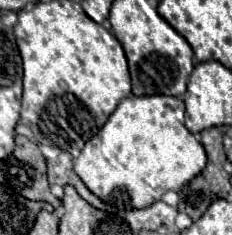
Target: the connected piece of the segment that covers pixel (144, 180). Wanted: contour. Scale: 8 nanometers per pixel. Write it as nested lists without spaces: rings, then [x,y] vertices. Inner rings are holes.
[[[132,95],[132,97],[124,99],[124,101],[116,107],[116,111],[110,115],[110,119],[106,121],[106,125],[102,127],[102,131],[100,131],[96,137],[92,137],[92,139],[84,145],[84,149],[80,151],[78,159],[74,159],[74,173],[76,173],[76,175],[84,181],[84,185],[86,185],[96,197],[100,197],[104,203],[116,205],[118,209],[126,209],[126,211],[130,211],[130,209],[146,209],[146,207],[150,207],[154,201],[160,201],[166,191],[176,191],[176,193],[182,191],[184,185],[188,185],[188,183],[190,183],[196,175],[200,175],[202,169],[206,167],[204,147],[202,147],[202,143],[196,141],[196,137],[186,129],[184,121],[185,106],[181,99],[166,95],[152,95],[152,97],[134,97],[134,95]]]

